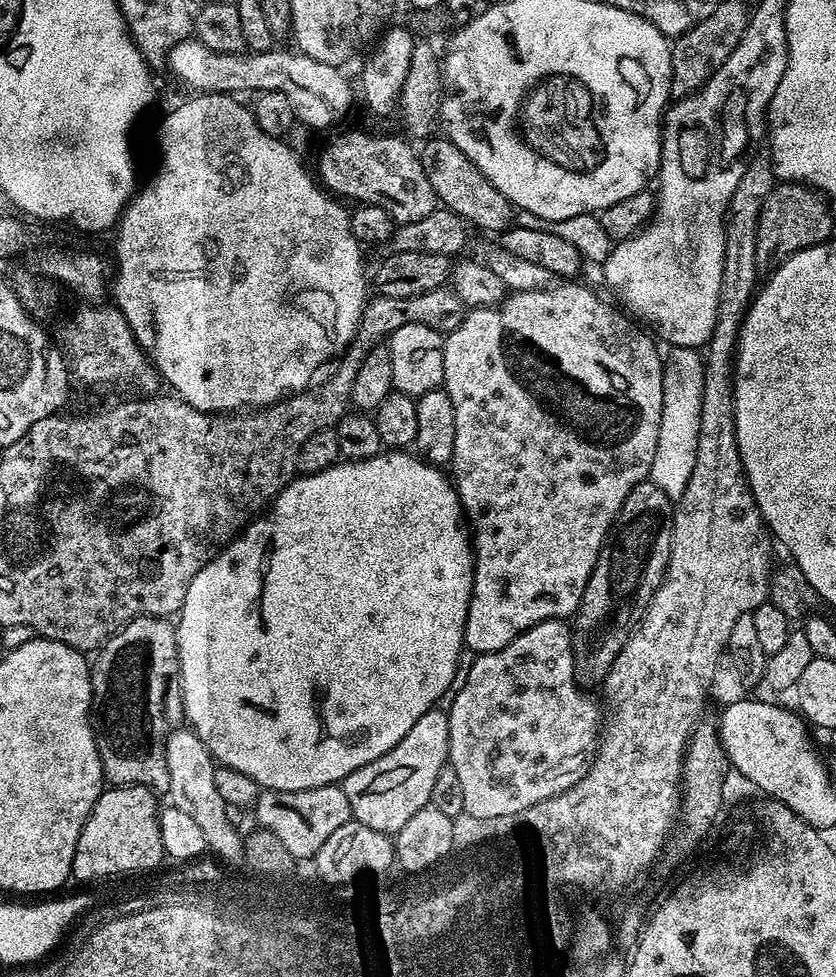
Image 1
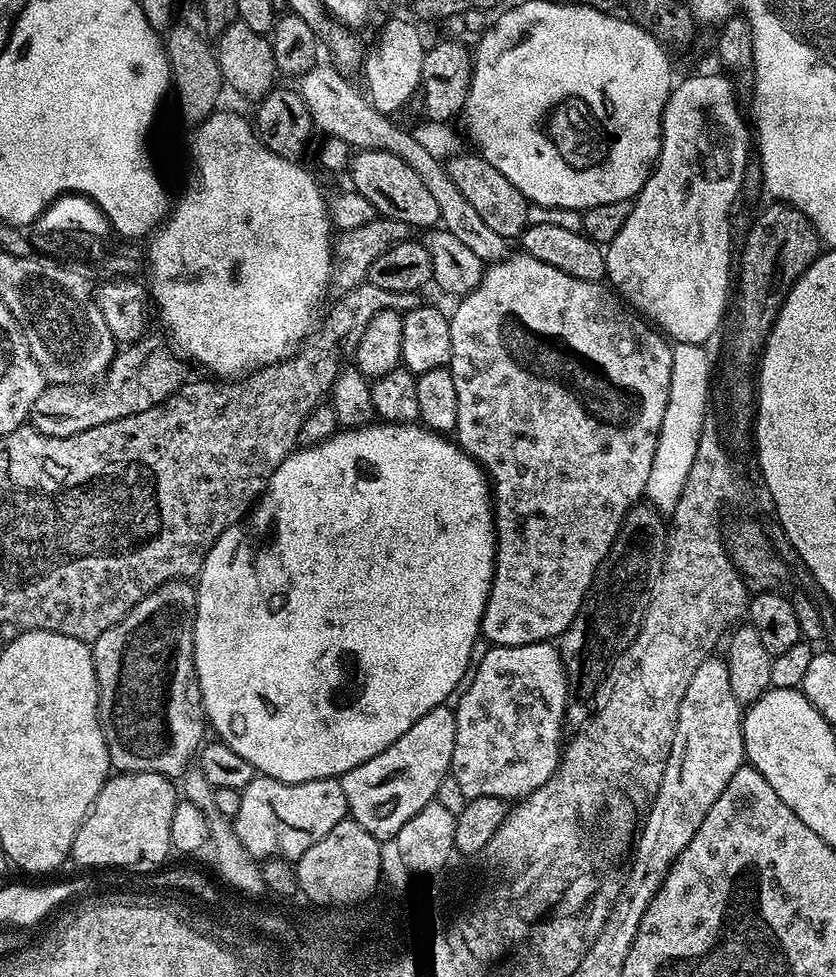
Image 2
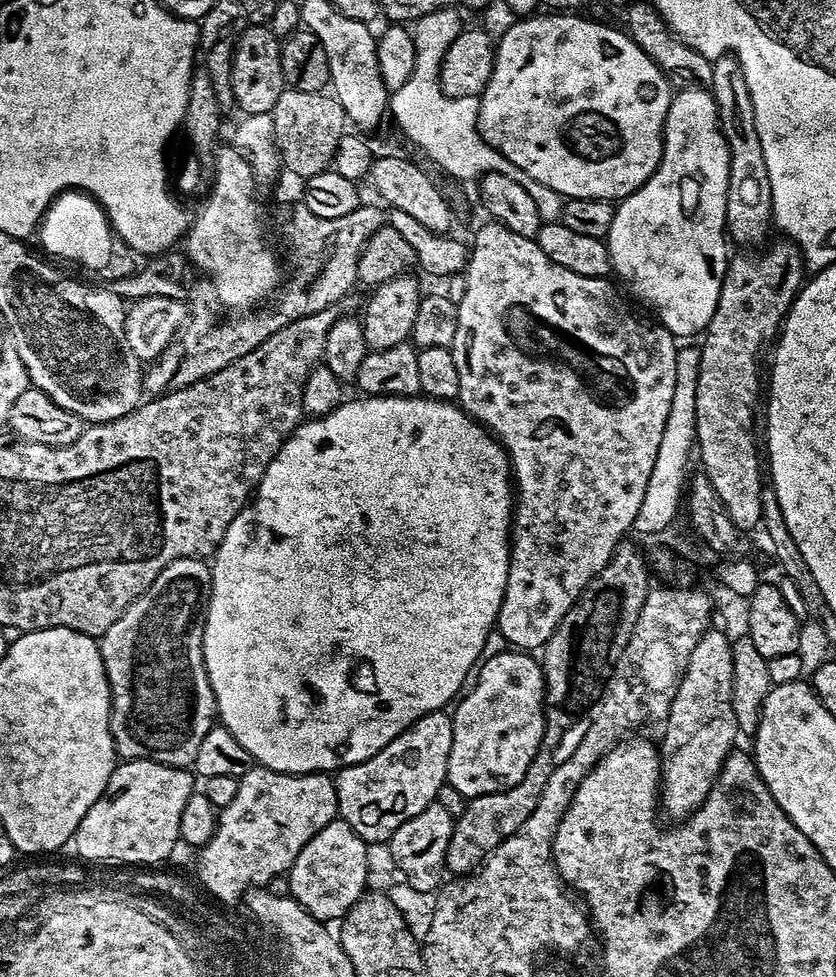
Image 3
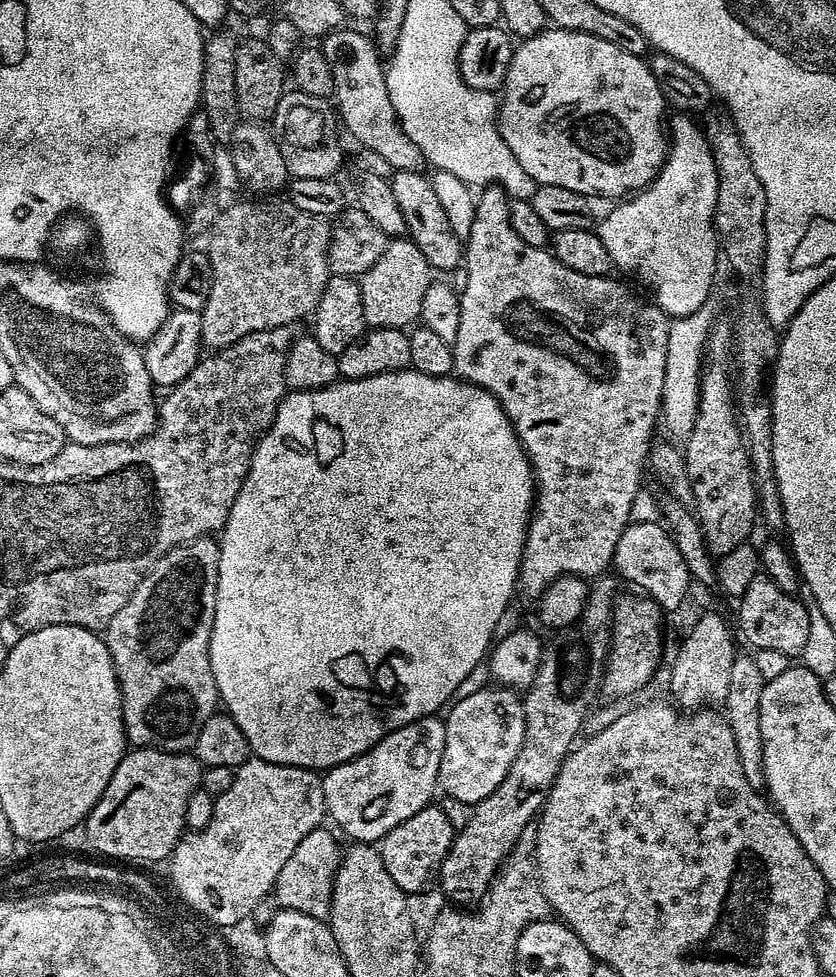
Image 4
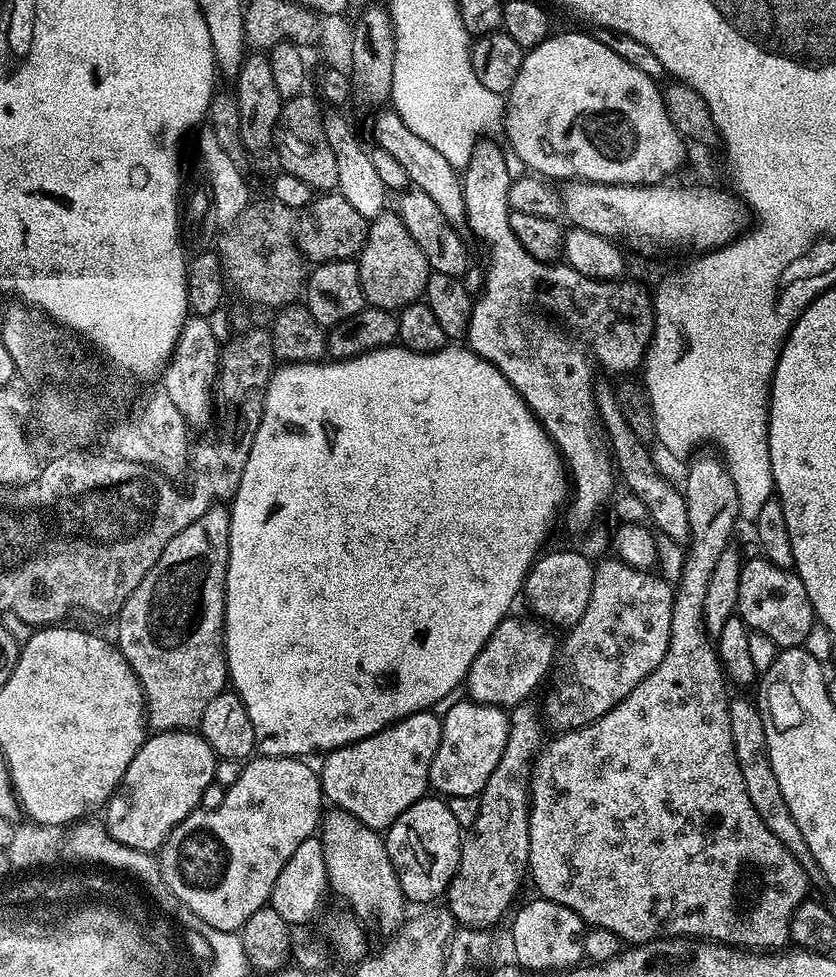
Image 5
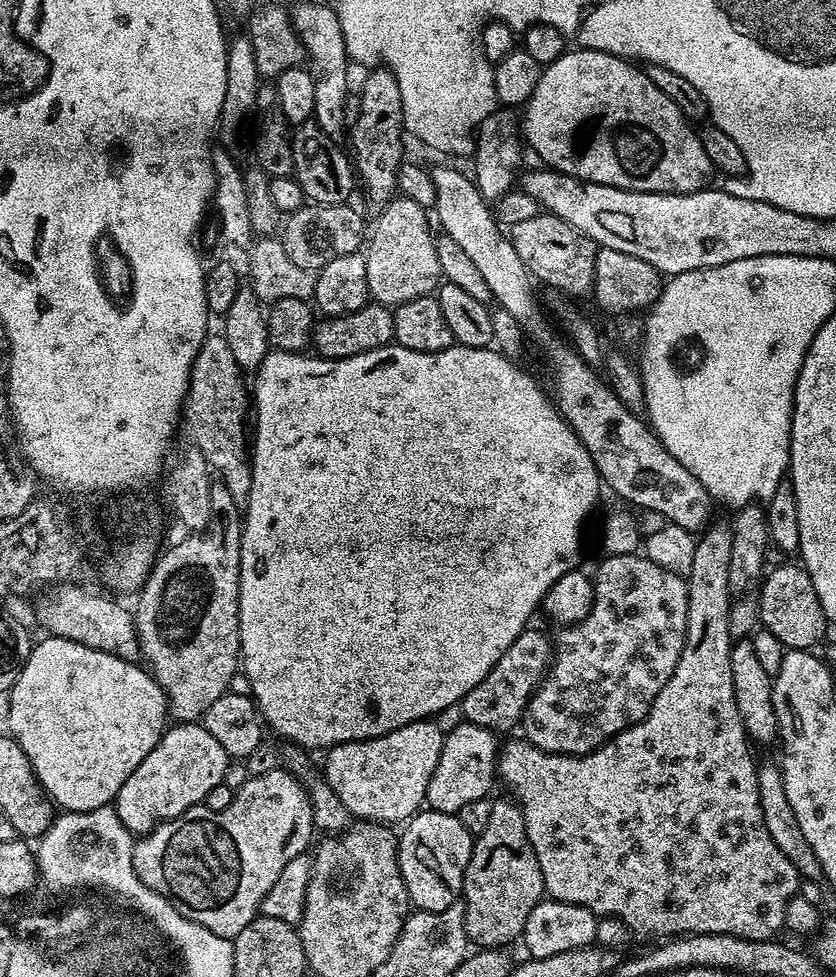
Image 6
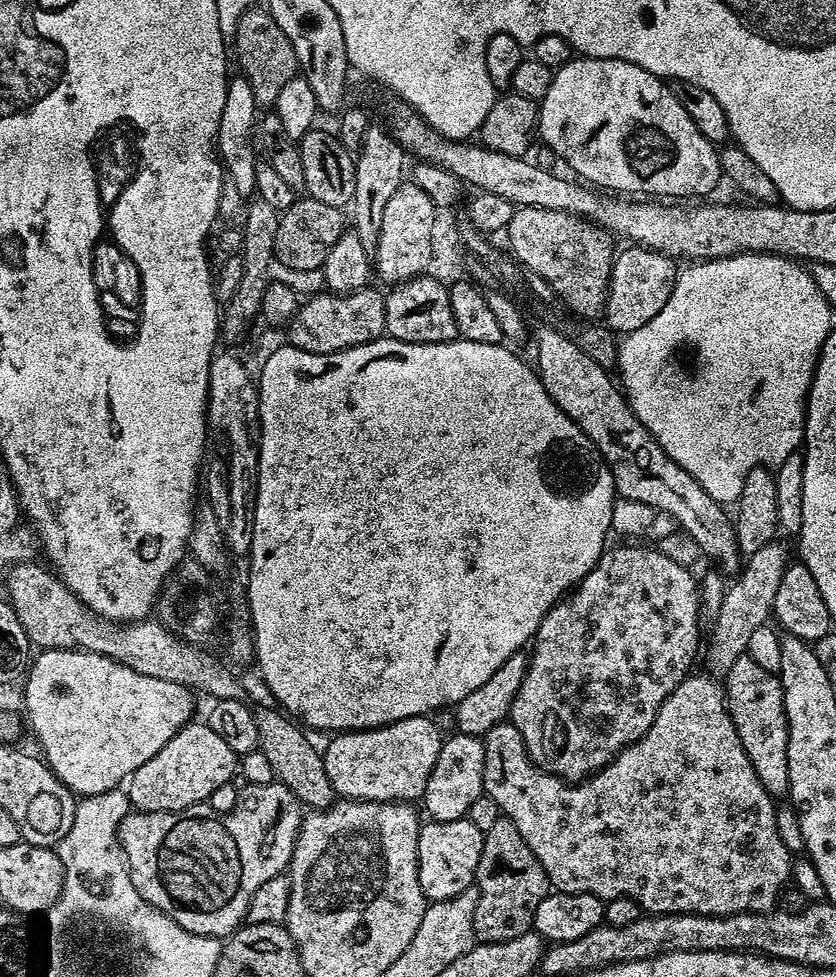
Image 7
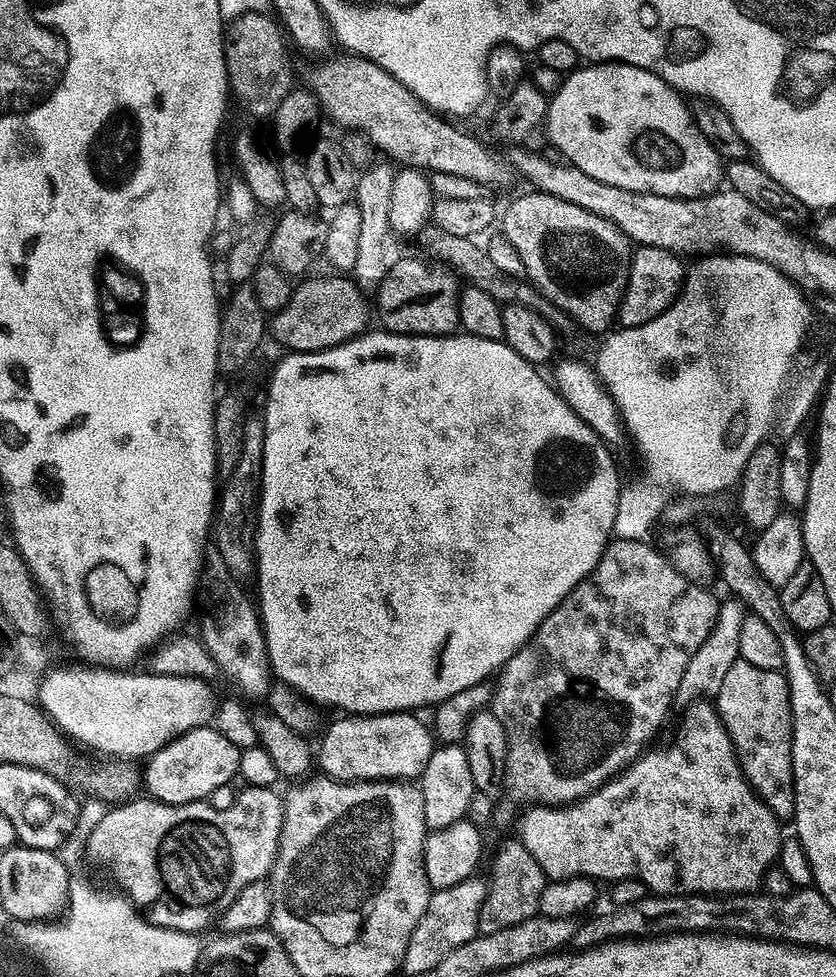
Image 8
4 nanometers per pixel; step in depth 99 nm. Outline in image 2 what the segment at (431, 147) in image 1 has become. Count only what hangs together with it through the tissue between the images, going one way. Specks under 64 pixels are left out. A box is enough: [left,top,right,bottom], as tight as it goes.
[446,151,530,240]

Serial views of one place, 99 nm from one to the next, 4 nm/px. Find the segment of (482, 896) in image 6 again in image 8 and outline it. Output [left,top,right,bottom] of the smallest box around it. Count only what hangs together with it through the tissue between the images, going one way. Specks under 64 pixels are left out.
[478,842,548,934]

